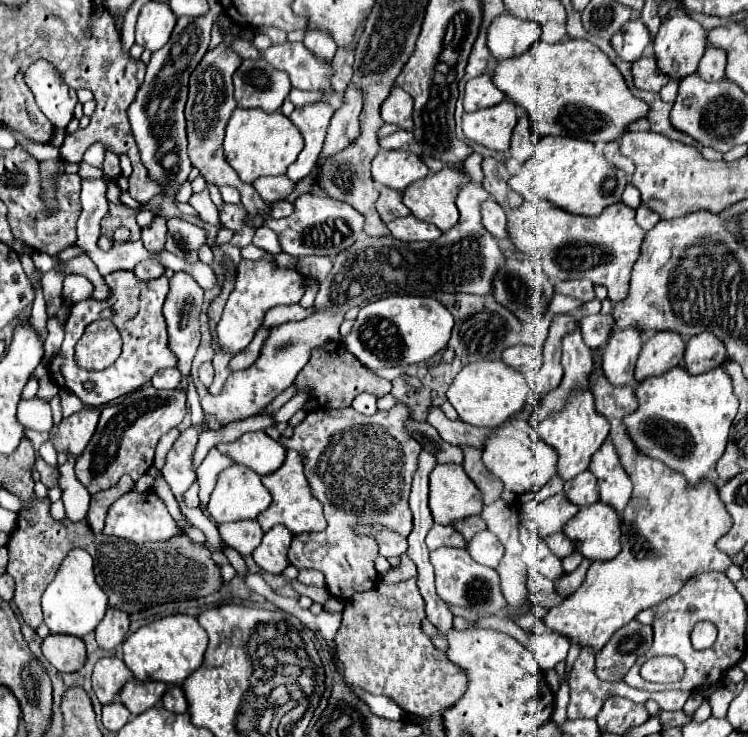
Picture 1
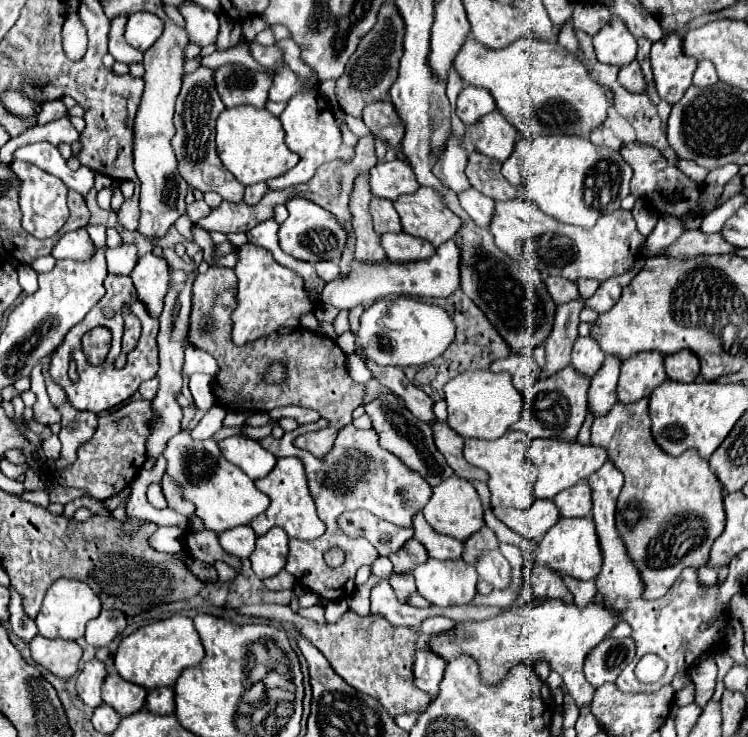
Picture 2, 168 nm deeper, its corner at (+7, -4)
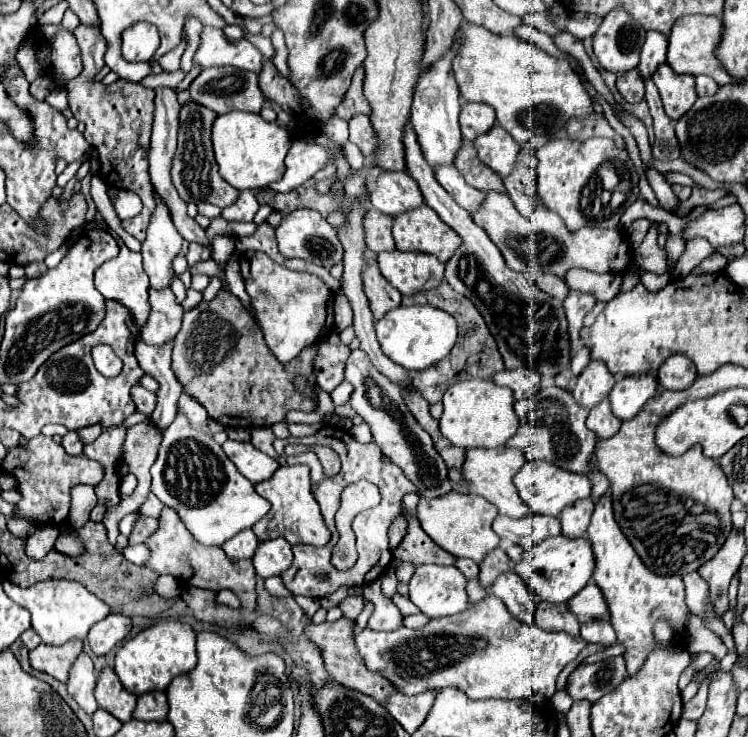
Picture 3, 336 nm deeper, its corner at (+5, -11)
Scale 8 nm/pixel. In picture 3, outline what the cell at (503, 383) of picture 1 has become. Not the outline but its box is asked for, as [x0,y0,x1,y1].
[439,379,519,447]

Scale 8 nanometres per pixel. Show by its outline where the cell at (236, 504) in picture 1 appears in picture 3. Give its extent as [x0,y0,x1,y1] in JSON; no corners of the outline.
[151,413,271,545]

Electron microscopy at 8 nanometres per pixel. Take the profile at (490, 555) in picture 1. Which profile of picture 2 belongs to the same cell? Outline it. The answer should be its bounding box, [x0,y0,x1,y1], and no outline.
[477,550,511,590]

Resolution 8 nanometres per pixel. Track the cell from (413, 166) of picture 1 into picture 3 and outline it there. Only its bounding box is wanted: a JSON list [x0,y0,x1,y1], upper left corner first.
[369,171,423,217]

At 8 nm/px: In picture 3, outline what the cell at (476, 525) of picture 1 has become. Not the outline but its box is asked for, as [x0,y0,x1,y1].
[479,547,509,587]

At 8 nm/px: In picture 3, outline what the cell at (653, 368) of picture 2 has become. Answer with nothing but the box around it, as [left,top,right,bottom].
[611,373,659,421]

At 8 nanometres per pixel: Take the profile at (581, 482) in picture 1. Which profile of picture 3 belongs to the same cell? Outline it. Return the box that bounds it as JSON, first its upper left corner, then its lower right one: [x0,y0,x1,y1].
[561,499,593,537]

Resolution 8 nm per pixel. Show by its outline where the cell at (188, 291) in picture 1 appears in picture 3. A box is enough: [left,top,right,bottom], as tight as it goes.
[103,417,163,545]

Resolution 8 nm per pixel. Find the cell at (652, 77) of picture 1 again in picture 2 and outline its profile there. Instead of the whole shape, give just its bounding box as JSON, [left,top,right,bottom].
[619,62,645,92]

